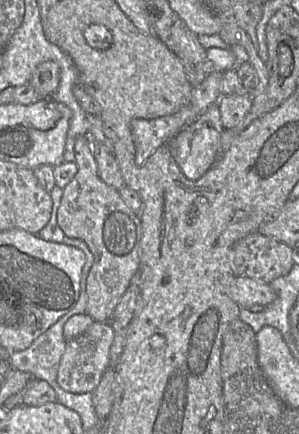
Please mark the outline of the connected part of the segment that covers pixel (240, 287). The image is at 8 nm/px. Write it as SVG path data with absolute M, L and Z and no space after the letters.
M235 276L229 286L229 297L240 307L266 306L275 300L276 293L269 283Z

